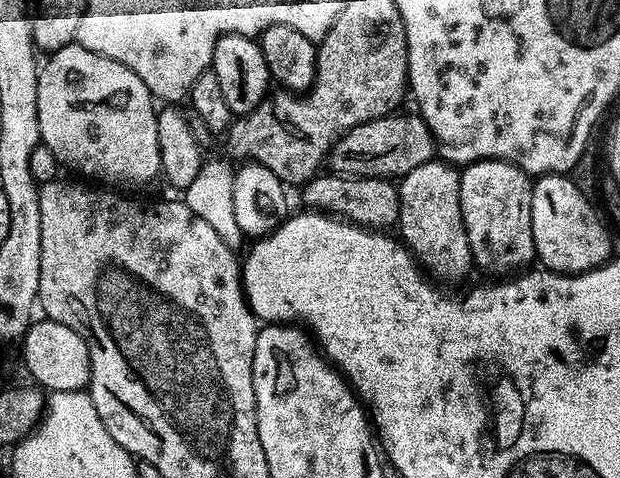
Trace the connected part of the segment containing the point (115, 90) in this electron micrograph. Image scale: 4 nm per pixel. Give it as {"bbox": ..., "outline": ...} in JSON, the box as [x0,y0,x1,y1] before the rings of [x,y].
{"bbox":[37,41,162,188],"outline":[[[77,41],[50,52],[50,54],[46,56],[46,59],[47,64],[44,62],[42,66],[38,68],[37,120],[40,122],[41,143],[52,150],[57,163],[64,168],[65,166],[72,167],[73,170],[80,171],[83,175],[92,175],[95,179],[104,179],[104,181],[107,182],[104,184],[118,185],[120,188],[143,187],[146,183],[153,182],[155,178],[158,177],[159,179],[162,172],[162,161],[161,153],[159,152],[157,103],[151,94],[151,90],[145,85],[145,81],[141,81],[141,77],[137,77],[137,73],[133,73],[133,69],[121,65],[121,61],[113,61],[101,53],[93,53],[89,49],[82,47]]]}

